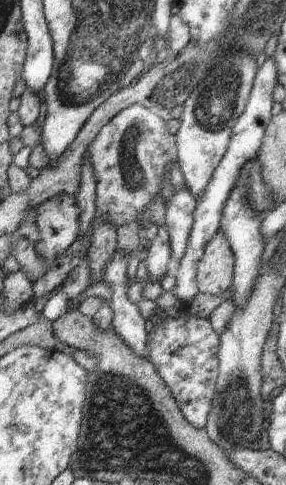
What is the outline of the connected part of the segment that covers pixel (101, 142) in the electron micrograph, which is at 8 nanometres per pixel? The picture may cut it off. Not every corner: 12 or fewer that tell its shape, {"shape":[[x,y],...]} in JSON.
{"shape":[[133,103],[89,143],[95,218],[139,219],[175,137]]}

